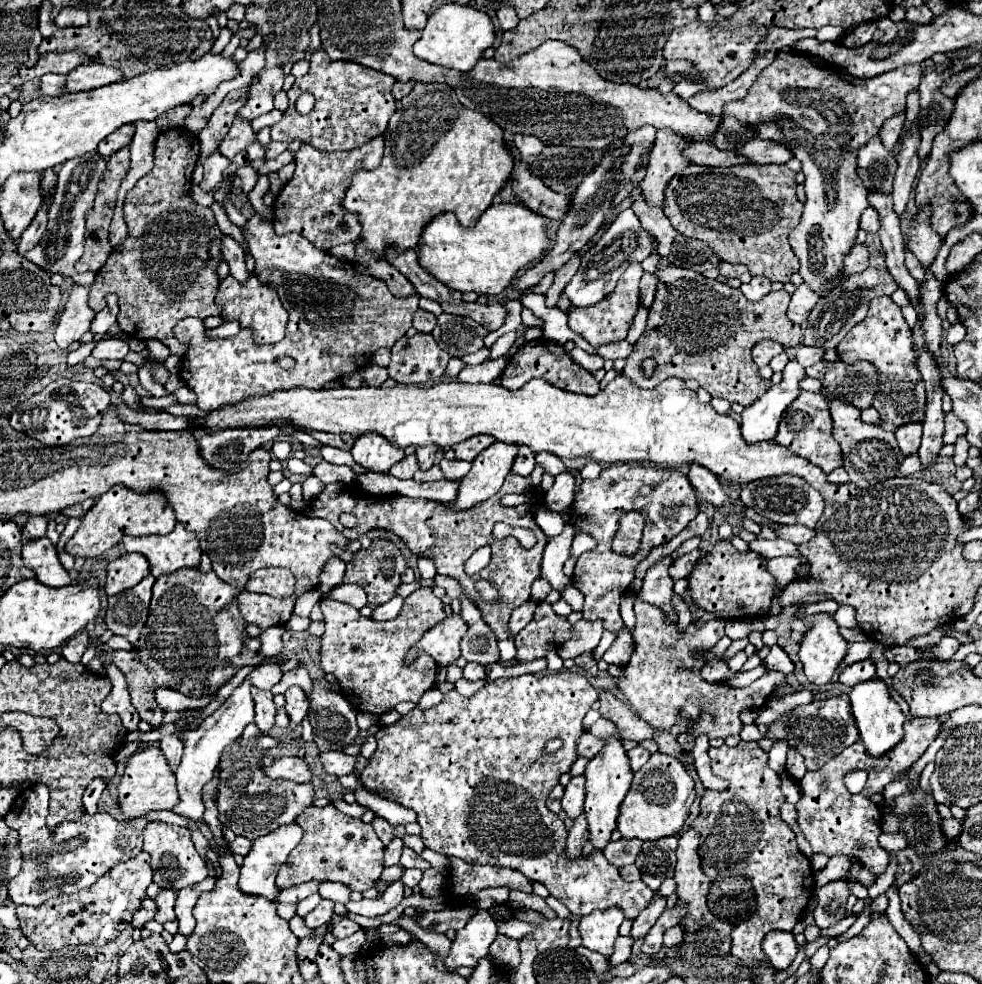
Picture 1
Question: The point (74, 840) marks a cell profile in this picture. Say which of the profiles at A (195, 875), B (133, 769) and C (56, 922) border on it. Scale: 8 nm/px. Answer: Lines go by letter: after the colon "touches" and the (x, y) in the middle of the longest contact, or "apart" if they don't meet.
A: touches (142, 835)
B: touches (135, 817)
C: touches (83, 888)

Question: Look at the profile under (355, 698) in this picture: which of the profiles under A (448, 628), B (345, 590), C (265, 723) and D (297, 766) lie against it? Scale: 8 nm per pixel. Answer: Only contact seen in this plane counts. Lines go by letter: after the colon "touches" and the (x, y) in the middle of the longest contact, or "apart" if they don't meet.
A: touches (423, 652)
B: touches (340, 601)
C: apart
D: apart

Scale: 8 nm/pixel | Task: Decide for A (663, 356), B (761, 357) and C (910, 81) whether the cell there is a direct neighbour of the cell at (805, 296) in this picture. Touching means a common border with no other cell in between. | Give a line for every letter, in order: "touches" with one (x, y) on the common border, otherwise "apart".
A: touches (788, 317)
B: apart
C: touches (812, 287)

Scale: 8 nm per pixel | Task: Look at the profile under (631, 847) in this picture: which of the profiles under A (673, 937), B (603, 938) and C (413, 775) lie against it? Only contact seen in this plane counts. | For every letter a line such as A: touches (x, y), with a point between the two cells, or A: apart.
A: apart
B: apart
C: touches (609, 861)

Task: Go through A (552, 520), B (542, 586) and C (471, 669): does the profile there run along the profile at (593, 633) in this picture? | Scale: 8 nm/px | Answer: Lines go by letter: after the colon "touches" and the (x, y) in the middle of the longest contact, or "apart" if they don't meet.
A: apart
B: apart
C: apart

